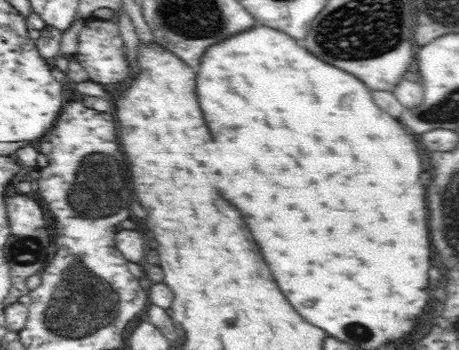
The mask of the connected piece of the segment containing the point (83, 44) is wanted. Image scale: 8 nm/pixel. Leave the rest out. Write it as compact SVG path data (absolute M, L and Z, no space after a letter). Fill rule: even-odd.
M94 17L86 19L77 37L77 53L73 57L74 63L80 63L93 82L106 83L106 87L114 87L124 83L132 73L128 67L126 47L118 30L118 23L112 20L102 20Z

